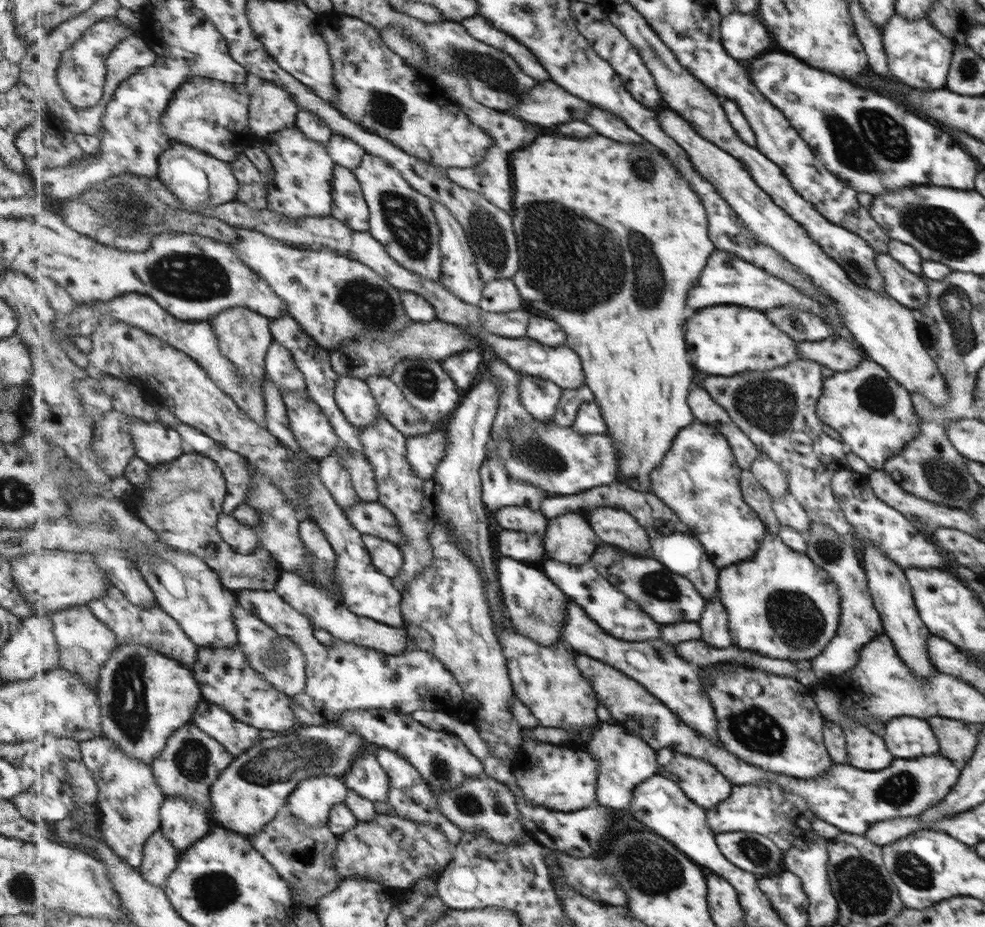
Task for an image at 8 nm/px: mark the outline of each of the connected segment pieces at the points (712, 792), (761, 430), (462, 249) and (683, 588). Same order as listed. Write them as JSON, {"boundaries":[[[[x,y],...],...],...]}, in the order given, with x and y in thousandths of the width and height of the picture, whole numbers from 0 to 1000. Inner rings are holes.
{"boundaries":[[[[683,808],[668,809],[668,836],[689,846],[712,872],[719,873],[740,859],[742,846],[719,822]]],[[[814,385],[803,391],[802,394],[795,395],[792,398],[787,398],[785,400],[757,401],[738,407],[718,406],[718,408],[714,408],[714,412],[712,412],[712,417],[717,420],[718,425],[721,426],[721,428],[725,430],[730,438],[733,438],[734,442],[737,442],[739,450],[744,454],[744,457],[747,457],[748,462],[750,462],[754,468],[758,469],[758,472],[765,478],[771,488],[777,489],[785,498],[788,498],[792,503],[792,506],[797,511],[798,521],[800,522],[800,531],[803,535],[807,536],[807,539],[809,539],[809,542],[815,548],[816,552],[819,554],[819,558],[821,558],[824,563],[839,564],[839,567],[846,569],[847,573],[851,576],[851,580],[858,580],[863,585],[871,585],[867,578],[866,569],[859,562],[859,558],[856,556],[855,548],[852,546],[852,542],[849,539],[848,533],[846,532],[846,524],[844,523],[846,511],[848,511],[848,509],[851,507],[861,505],[859,499],[860,482],[849,471],[849,469],[845,468],[838,462],[838,458],[828,448],[829,430],[835,427],[835,420],[837,415],[838,410],[834,405],[834,394],[825,391],[825,388],[821,386]]],[[[440,216],[441,228],[445,234],[446,245],[449,246],[448,270],[450,276],[449,299],[447,304],[454,312],[458,313],[470,327],[487,331],[490,323],[490,315],[493,312],[493,304],[489,301],[488,293],[484,285],[484,276],[481,274],[481,268],[477,265],[477,259],[474,258],[473,249],[469,241],[462,235],[459,227],[449,218]]],[[[617,586],[609,588],[601,600],[600,608],[614,624],[624,628],[623,631],[628,632],[628,636],[631,636],[641,647],[648,649],[653,658],[657,658],[657,662],[665,667],[665,671],[686,676],[691,671],[710,671],[717,652],[702,625],[682,616],[664,600],[641,599],[628,592]]]]}

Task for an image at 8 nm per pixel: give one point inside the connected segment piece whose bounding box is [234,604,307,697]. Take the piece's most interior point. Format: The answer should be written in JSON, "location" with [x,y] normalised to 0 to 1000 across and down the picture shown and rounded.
{"location":[285,712]}

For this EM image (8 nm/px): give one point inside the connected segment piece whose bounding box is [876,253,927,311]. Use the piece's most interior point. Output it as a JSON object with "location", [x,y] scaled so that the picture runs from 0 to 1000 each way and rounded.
{"location":[918,310]}

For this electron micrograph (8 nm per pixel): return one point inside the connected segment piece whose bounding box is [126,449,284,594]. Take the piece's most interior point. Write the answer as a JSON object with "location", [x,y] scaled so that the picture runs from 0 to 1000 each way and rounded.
{"location":[187,538]}

